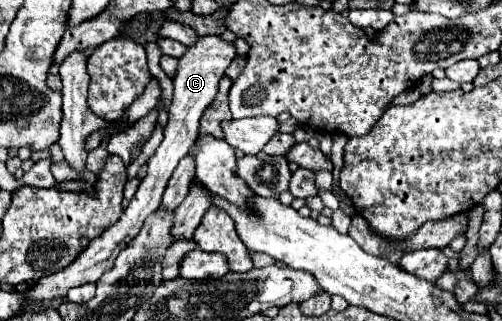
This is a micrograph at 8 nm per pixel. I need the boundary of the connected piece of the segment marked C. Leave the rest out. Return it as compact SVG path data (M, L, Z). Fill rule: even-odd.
M201 36L193 46L187 46L185 54L179 58L179 66L177 66L177 72L175 72L175 78L173 78L175 92L173 92L173 102L169 106L167 126L163 130L163 141L161 146L157 148L157 152L151 156L151 160L147 162L147 174L141 180L133 200L123 210L121 218L113 226L109 226L101 236L93 238L89 242L89 246L77 256L77 260L73 264L69 264L65 270L59 270L55 274L41 278L37 284L31 286L31 292L27 294L27 298L51 300L51 298L57 298L57 296L65 296L69 288L81 286L81 284L87 284L87 282L97 282L97 278L101 278L101 274L105 270L113 268L117 254L125 246L129 246L129 242L139 234L145 218L159 208L161 190L165 190L165 182L169 182L173 170L177 168L177 162L193 146L193 138L197 138L197 134L199 134L201 114L213 102L213 98L217 94L219 80L223 78L225 68L231 64L235 54L237 54L235 46L231 42L225 42L221 36Z

